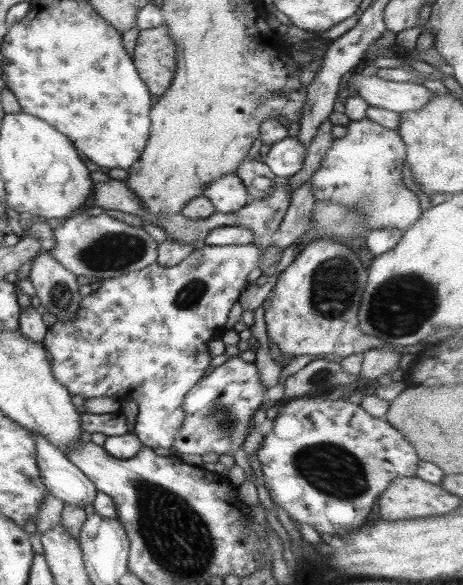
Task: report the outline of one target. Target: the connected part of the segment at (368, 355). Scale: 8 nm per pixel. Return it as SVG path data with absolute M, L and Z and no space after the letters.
M387 347L373 348L361 355L362 361L358 374L361 378L373 381L385 373L394 371L396 374L399 373L396 366L398 366L400 356Z

